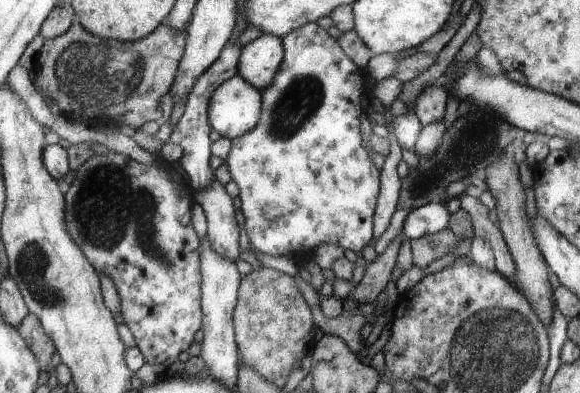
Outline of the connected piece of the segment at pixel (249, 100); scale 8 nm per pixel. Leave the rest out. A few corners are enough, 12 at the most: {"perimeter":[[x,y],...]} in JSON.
{"perimeter":[[237,74],[213,93],[210,126],[238,138],[261,120],[260,89]]}

